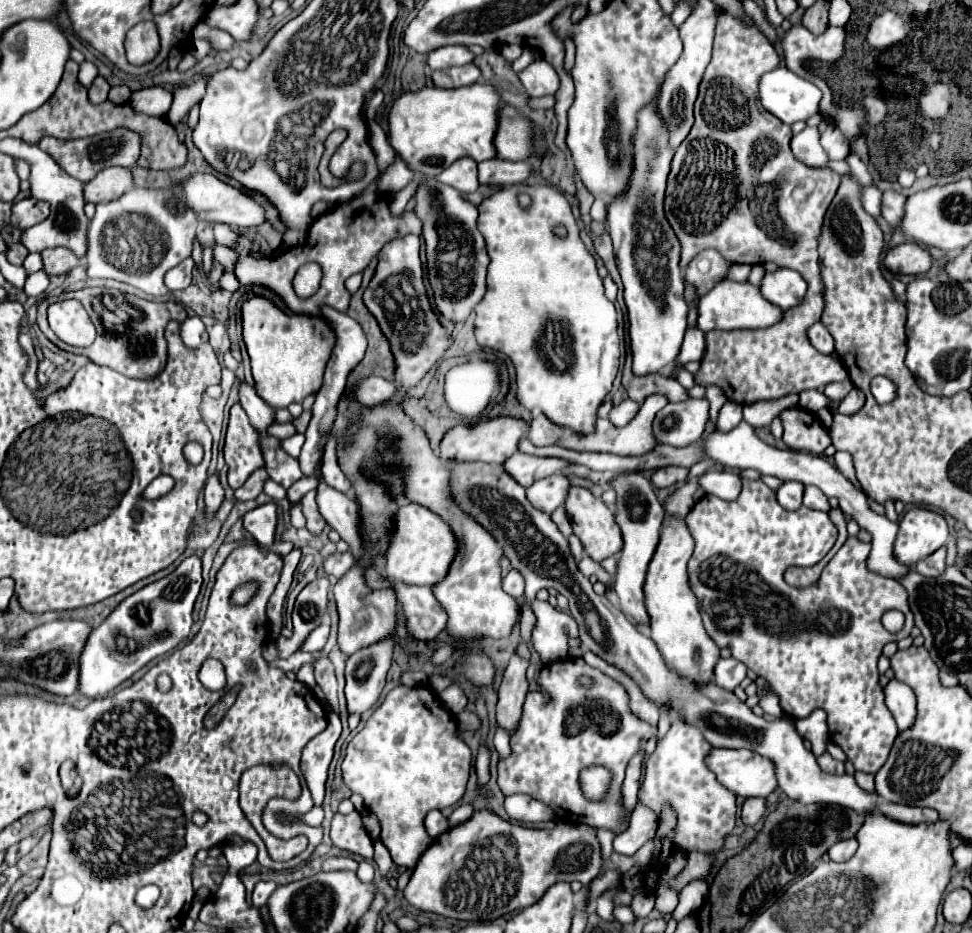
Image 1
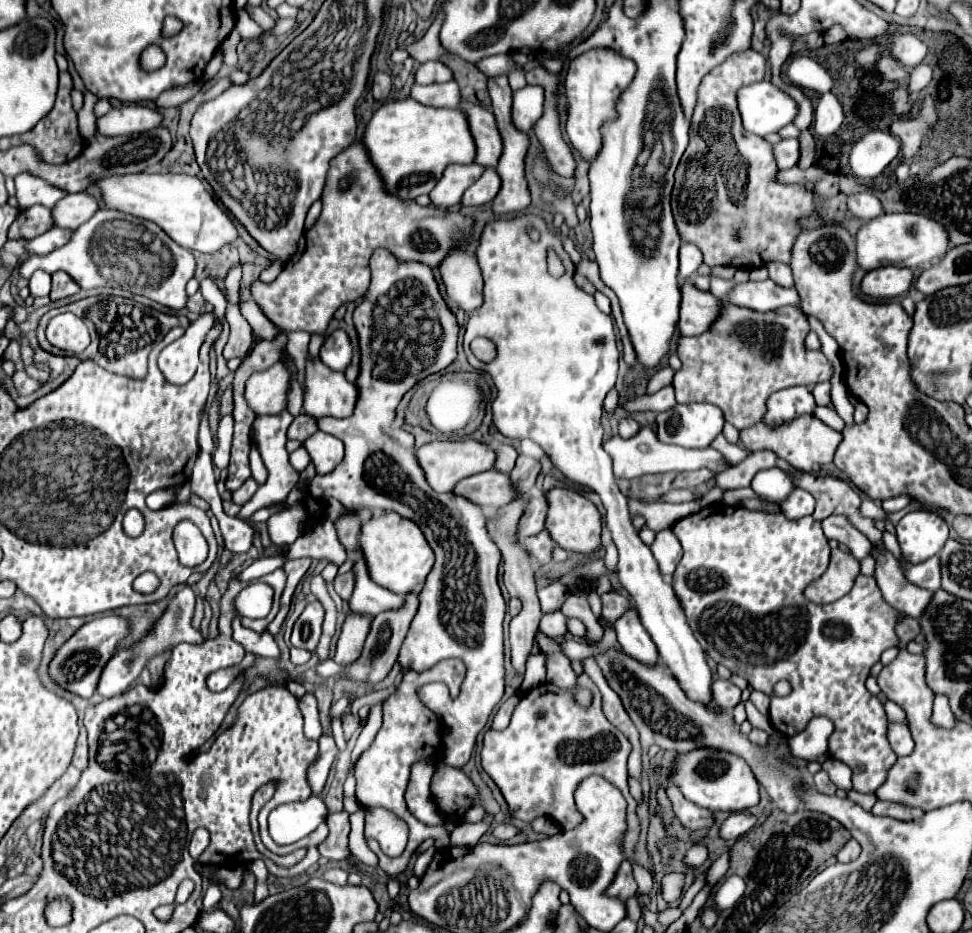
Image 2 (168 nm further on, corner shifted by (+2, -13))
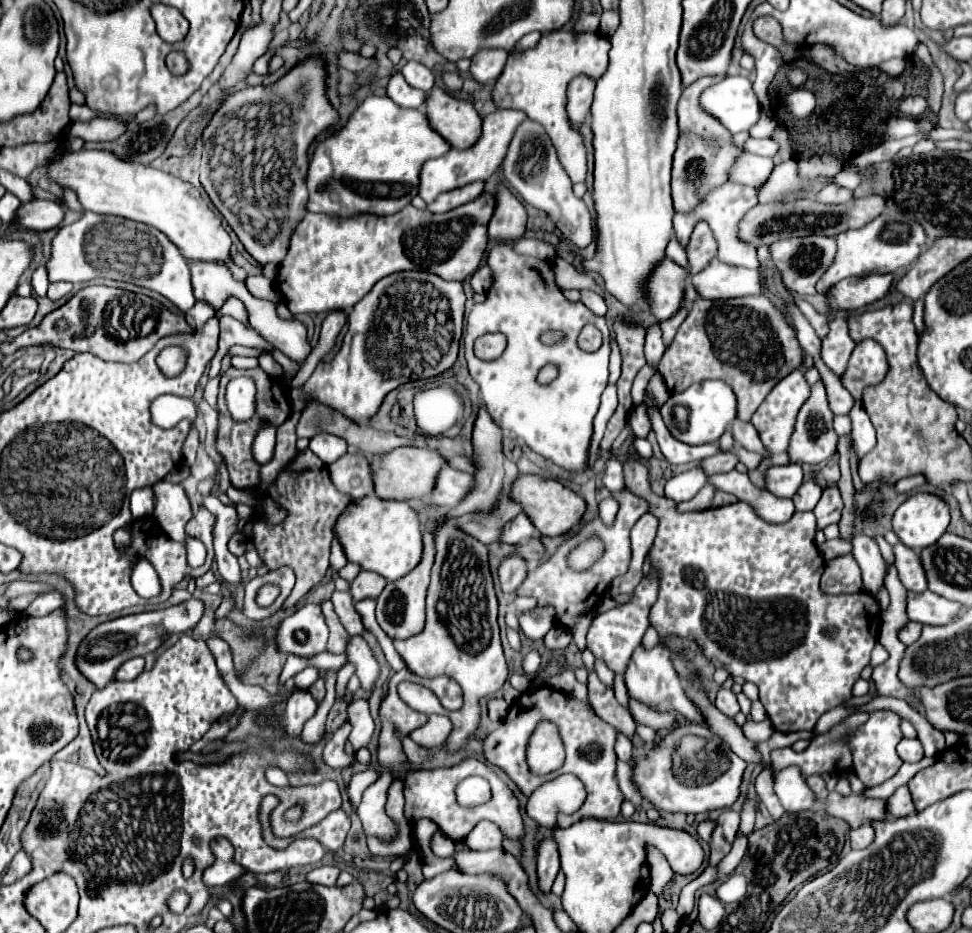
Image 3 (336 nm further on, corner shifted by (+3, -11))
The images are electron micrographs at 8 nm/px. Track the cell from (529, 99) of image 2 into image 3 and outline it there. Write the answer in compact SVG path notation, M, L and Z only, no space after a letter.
M496 109L494 113L486 115L484 125L482 125L482 137L478 139L478 143L474 147L470 147L466 151L450 149L444 157L424 163L422 173L420 173L420 193L418 195L426 203L432 203L440 193L464 187L466 183L486 181L490 175L494 175L496 169L500 169L502 157L506 155L506 145L510 145L514 129L518 129L522 119L526 119L526 115L518 109Z

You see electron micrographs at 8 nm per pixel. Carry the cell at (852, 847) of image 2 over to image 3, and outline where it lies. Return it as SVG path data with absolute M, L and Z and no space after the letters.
M862 823L858 829L850 831L850 847L852 849L866 849L874 839L874 829L870 823Z

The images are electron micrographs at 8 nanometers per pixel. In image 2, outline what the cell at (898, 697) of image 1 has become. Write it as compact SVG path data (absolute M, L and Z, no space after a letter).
M889 725L889 743L897 757L907 757L915 749L911 731L905 725Z

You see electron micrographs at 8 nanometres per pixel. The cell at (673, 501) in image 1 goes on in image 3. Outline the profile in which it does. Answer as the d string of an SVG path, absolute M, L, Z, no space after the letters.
M650 569L650 573L638 583L638 587L634 589L634 595L628 603L620 605L620 607L614 607L602 615L596 615L590 623L590 629L588 629L588 635L586 635L586 641L588 641L588 647L592 649L592 653L598 657L598 659L604 659L606 665L614 671L614 673L624 673L626 665L628 665L628 659L630 655L634 653L634 649L642 643L642 635L646 631L646 627L650 625L648 621L648 611L650 607L654 605L658 597L658 569Z

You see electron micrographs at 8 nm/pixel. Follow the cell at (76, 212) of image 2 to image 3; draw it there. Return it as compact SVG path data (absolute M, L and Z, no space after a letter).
M36 199L28 205L20 205L16 211L14 221L20 223L24 229L34 229L34 231L48 231L56 229L66 215L66 205L60 201L48 201L48 199Z

